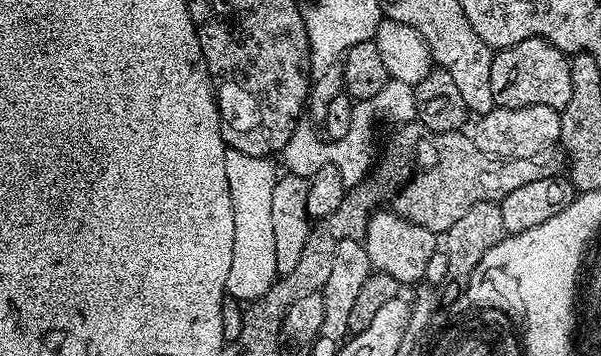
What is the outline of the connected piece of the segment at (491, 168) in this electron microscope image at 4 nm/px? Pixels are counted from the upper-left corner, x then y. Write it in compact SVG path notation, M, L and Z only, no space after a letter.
M417 121L403 122L397 129L398 136L382 163L382 179L375 181L375 188L367 185L349 188L340 205L336 205L334 212L324 220L331 240L361 240L366 234L371 215L379 206L378 191L382 195L388 194L393 183L398 183L398 188L390 195L389 210L424 229L444 233L456 225L456 221L460 221L460 217L464 217L472 205L480 201L498 203L512 190L549 180L557 176L554 174L558 167L562 169L567 166L565 154L554 149L534 159L493 159L491 155L480 153L473 138L462 131L436 133Z

